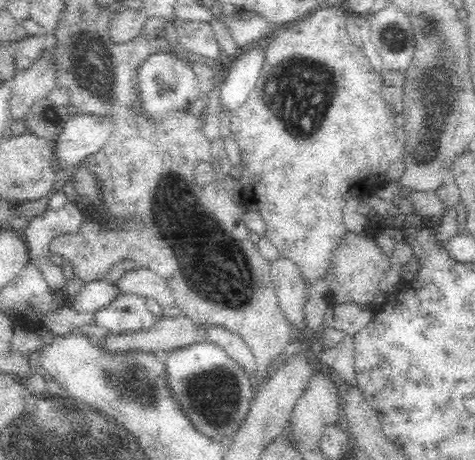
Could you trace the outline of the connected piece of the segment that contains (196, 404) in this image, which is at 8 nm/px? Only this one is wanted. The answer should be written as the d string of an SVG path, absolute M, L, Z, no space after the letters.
M204 341L162 355L173 392L198 431L216 438L234 435L245 420L254 391L245 369L238 366L222 348Z

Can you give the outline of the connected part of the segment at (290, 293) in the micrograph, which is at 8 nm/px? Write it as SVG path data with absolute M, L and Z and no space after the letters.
M276 258L269 263L269 272L282 312L291 324L305 330L303 311L308 284L302 281L298 269L290 260Z

